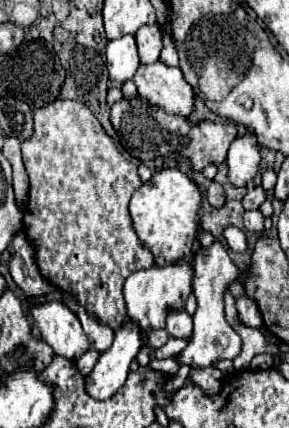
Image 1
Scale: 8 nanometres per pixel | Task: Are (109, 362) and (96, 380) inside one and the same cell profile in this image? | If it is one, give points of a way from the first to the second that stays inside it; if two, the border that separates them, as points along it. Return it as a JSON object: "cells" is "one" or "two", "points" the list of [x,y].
{"cells":"one","points":[[96,377]]}

